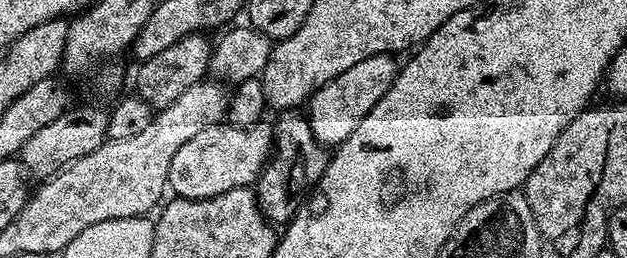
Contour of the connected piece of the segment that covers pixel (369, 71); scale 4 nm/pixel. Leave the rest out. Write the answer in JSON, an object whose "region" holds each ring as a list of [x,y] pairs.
{"region":[[[380,53],[371,55],[371,59],[363,59],[363,63],[355,63],[355,67],[347,67],[343,75],[331,79],[321,89],[313,92],[313,96],[307,102],[307,120],[313,137],[321,145],[336,147],[344,143],[347,135],[359,127],[359,123],[387,95],[391,83],[397,77],[398,62],[390,54]]]}

